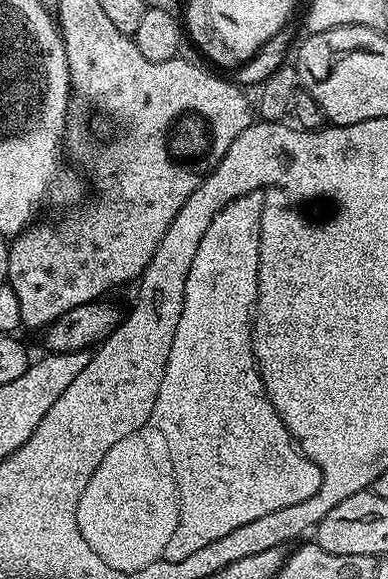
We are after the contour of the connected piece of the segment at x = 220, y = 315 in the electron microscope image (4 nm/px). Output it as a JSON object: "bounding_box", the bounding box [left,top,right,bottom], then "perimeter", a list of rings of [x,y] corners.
{"bounding_box":[148,189,322,561],"perimeter":[[[261,189],[244,191],[236,199],[232,199],[208,223],[208,231],[204,231],[204,239],[200,239],[200,247],[196,247],[196,255],[192,255],[192,267],[188,267],[188,279],[184,283],[180,323],[176,323],[176,335],[172,335],[172,347],[168,351],[168,363],[164,367],[164,379],[160,379],[160,391],[156,395],[156,403],[152,407],[152,415],[148,415],[148,429],[158,431],[164,439],[166,457],[170,461],[170,477],[174,485],[176,499],[176,533],[166,547],[166,561],[188,559],[192,551],[200,551],[200,547],[208,547],[208,543],[216,543],[216,539],[224,539],[236,531],[236,527],[244,527],[244,523],[252,523],[272,511],[280,511],[280,507],[293,507],[295,503],[304,503],[311,495],[320,491],[322,476],[320,467],[312,463],[305,453],[294,443],[290,432],[284,427],[272,399],[262,382],[258,370],[258,360],[254,357],[252,347],[252,331],[254,330],[254,307],[258,304],[258,272],[260,271],[260,231],[262,230],[262,208],[265,192]]]}

